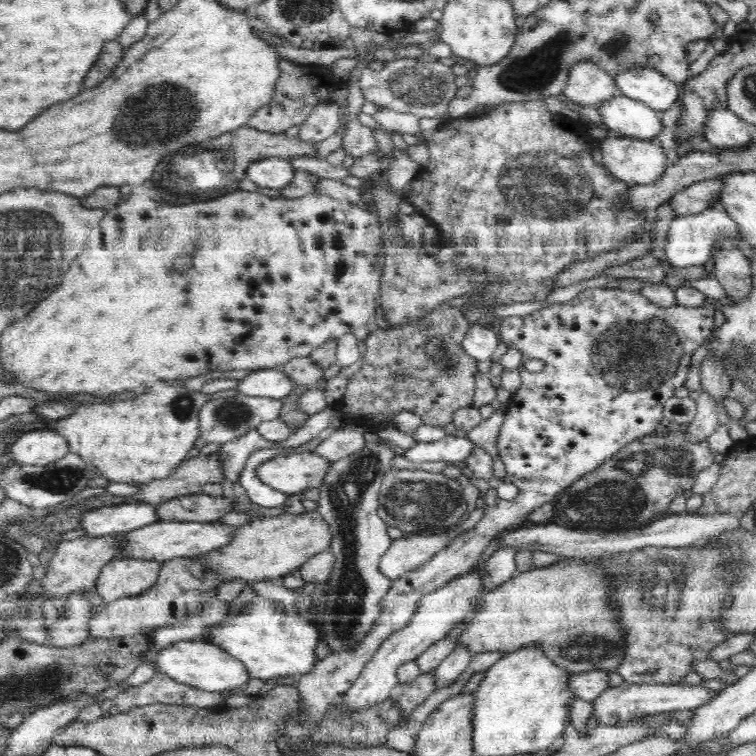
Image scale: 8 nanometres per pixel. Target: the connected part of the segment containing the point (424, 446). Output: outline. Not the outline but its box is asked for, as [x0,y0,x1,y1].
[399,435,475,465]

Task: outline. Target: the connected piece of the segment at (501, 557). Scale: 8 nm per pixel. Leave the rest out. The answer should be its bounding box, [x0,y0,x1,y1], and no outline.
[485,546,519,591]

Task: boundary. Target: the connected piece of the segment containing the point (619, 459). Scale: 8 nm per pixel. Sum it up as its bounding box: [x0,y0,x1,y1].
[551,431,715,534]

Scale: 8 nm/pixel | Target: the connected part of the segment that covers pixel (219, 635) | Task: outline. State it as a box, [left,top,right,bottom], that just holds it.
[210,600,321,680]

